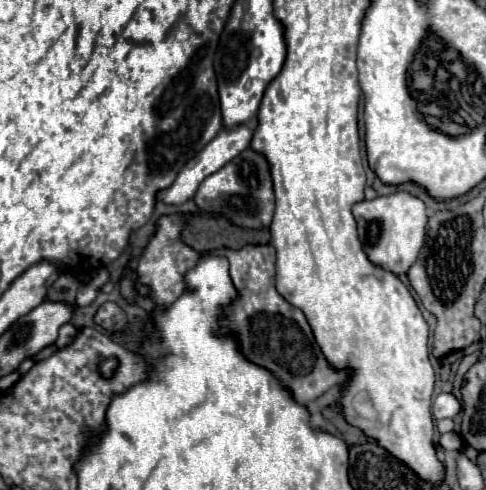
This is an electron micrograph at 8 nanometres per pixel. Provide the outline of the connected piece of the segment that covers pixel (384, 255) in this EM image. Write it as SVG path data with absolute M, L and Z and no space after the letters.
M396 191L392 195L376 197L372 201L360 201L352 207L352 213L358 221L358 235L368 257L376 261L376 265L396 275L406 273L416 261L426 237L428 213L424 201L406 191Z

